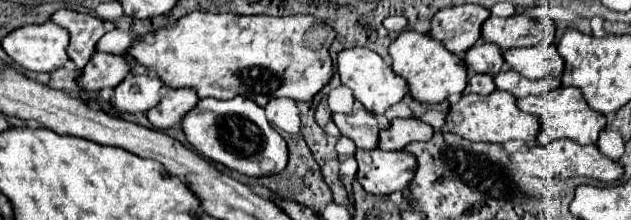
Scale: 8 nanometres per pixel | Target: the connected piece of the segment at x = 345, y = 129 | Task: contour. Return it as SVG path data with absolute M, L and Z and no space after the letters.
M335 113L333 121L339 127L341 135L353 139L355 145L361 149L375 149L379 131L389 127L387 117L383 117L383 115L375 115L375 125L351 125L347 121L347 115L343 115L343 113Z

